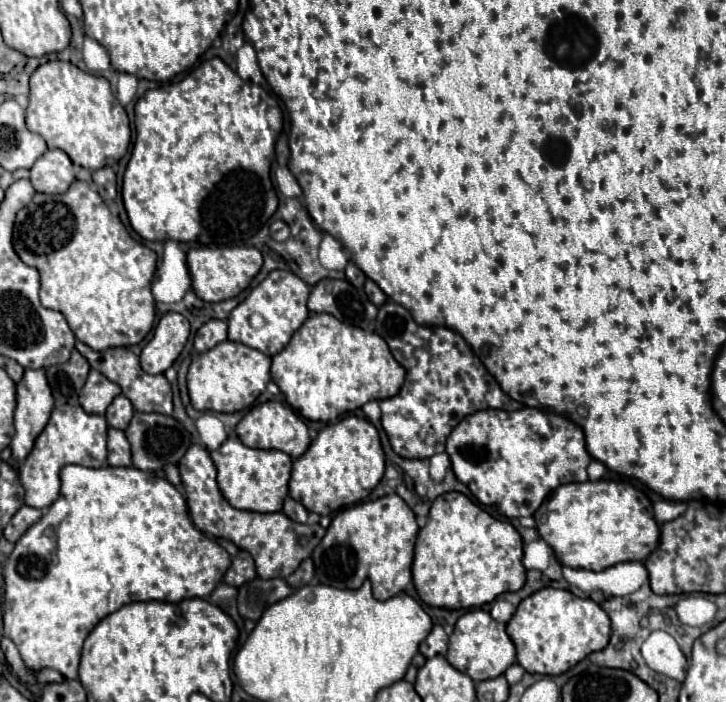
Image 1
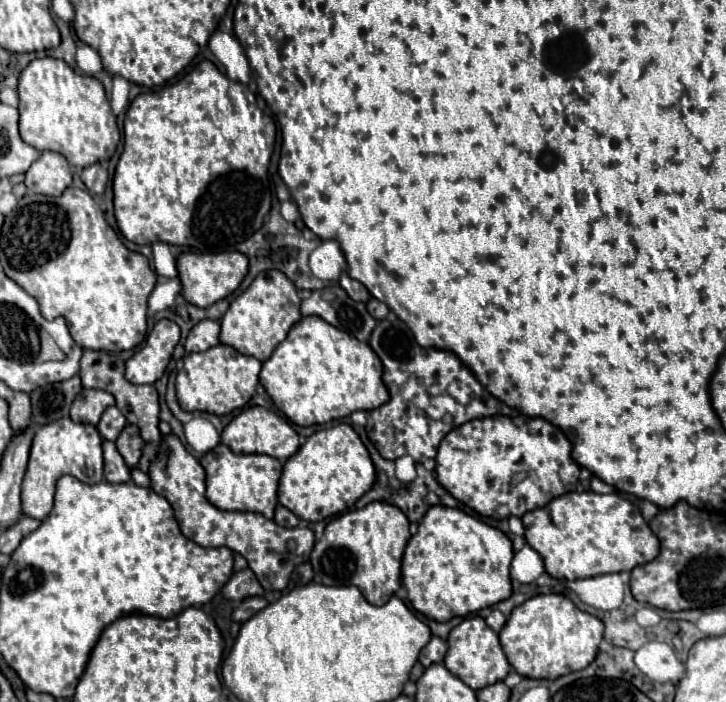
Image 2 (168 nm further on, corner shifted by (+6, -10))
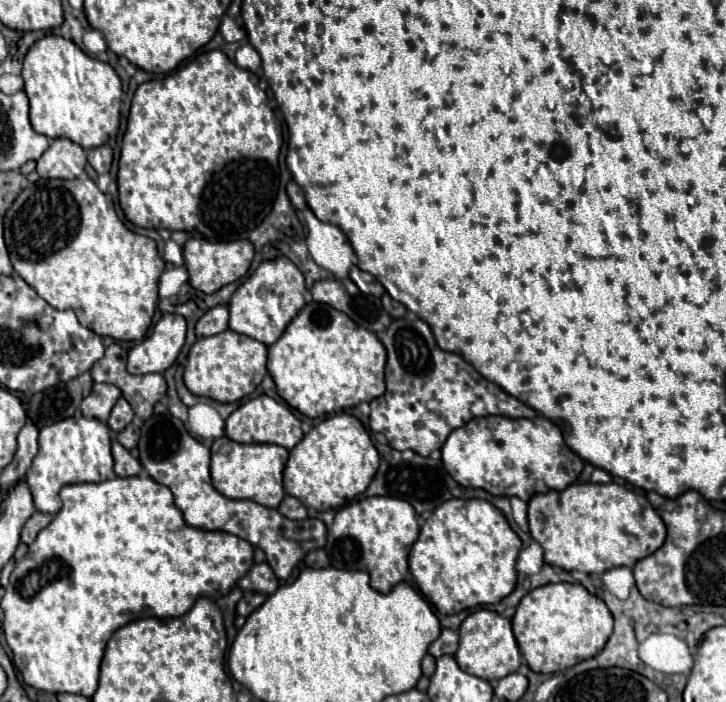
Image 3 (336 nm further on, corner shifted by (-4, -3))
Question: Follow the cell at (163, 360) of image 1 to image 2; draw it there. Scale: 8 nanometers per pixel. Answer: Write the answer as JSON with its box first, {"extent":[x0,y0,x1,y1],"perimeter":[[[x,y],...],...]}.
{"extent":[126,320,180,384],"perimeter":[[[160,320],[142,346],[126,362],[126,378],[132,384],[154,384],[166,370],[180,340],[180,328],[172,320]]]}

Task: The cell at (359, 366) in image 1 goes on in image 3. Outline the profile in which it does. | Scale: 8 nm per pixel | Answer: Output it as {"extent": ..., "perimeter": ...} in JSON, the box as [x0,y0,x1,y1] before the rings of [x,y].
{"extent":[268,303,386,417],"perimeter":[[[306,303],[298,315],[288,323],[284,335],[268,347],[268,373],[276,383],[278,395],[296,411],[308,417],[322,417],[336,413],[346,407],[354,407],[362,401],[372,401],[386,391],[384,385],[384,365],[386,365],[386,349],[378,341],[376,333],[356,327],[356,323],[342,311],[326,303]]]}

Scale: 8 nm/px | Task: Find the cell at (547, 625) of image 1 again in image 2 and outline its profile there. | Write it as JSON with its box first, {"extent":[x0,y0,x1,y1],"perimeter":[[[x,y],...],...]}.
{"extent":[500,594,604,680],"perimeter":[[[540,594],[516,606],[500,630],[500,642],[512,668],[532,680],[556,680],[566,672],[584,670],[594,662],[602,642],[604,624],[596,616],[578,610],[562,594]]]}

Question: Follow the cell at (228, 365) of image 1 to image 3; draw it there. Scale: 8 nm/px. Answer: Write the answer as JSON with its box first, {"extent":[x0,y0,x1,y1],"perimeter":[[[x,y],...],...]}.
{"extent":[184,329,268,403],"perimeter":[[[226,329],[218,335],[200,337],[190,347],[184,369],[184,383],[194,395],[210,397],[222,403],[234,403],[254,393],[254,389],[260,385],[262,377],[266,375],[266,351],[268,347],[264,343],[234,333],[232,329]]]}

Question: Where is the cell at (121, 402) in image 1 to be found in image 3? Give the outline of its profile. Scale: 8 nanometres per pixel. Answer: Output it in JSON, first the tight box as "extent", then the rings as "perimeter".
{"extent":[108,397,134,431],"perimeter":[[[120,397],[120,399],[116,401],[112,413],[110,413],[108,427],[110,427],[112,431],[122,431],[122,427],[126,427],[128,423],[132,423],[132,419],[134,419],[134,411],[132,411],[130,403],[128,403],[124,397]]]}

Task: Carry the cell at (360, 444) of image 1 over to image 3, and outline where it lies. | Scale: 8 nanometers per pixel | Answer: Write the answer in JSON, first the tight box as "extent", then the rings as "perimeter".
{"extent":[284,413,378,511],"perimeter":[[[338,413],[314,425],[290,451],[284,467],[284,491],[316,511],[336,509],[366,491],[378,463],[378,451],[364,425],[352,415]]]}

